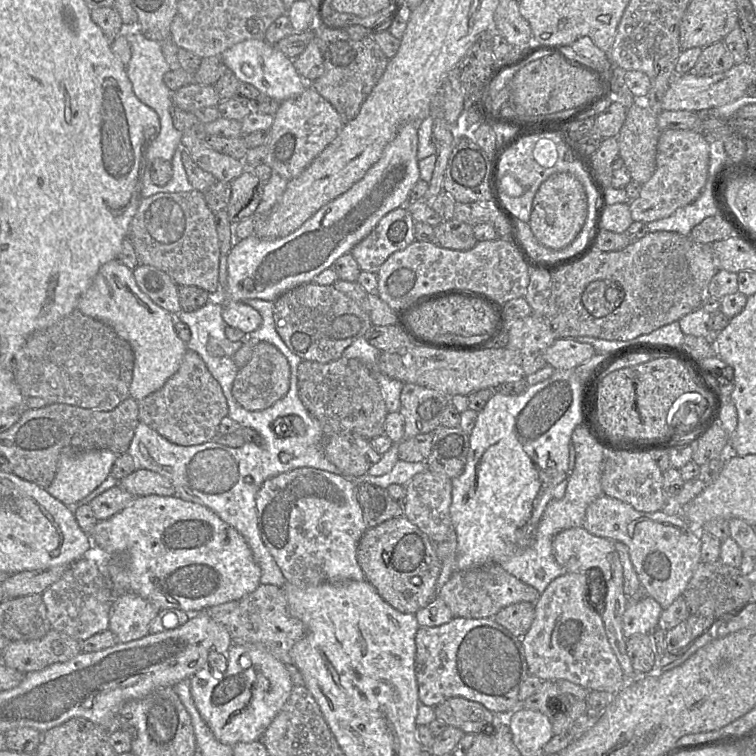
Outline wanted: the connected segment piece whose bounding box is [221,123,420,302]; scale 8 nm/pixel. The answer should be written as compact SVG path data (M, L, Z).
M419 123L402 125L396 137L383 150L380 159L370 167L361 180L321 207L294 232L277 239L261 239L256 235L250 235L243 240L236 240L228 253L227 284L222 291L221 299L235 302L261 299L273 302L286 291L312 282L315 276L331 267L340 256L351 253L352 248L371 233L383 216L405 206L409 201L409 193L420 179L417 158L418 128Z

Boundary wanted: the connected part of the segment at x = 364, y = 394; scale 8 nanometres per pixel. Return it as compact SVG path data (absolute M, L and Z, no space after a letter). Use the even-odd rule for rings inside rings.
M341 357L328 363L302 360L297 369L299 397L320 423L325 435L358 434L368 440L384 434L388 413L382 390L370 369L360 360Z

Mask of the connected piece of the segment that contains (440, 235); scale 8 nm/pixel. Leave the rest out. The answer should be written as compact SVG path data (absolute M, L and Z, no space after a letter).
M455 218L434 226L433 243L442 248L467 251L477 242L473 226Z

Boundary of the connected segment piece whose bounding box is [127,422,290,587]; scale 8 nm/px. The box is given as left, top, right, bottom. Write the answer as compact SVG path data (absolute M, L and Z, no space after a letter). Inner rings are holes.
M139 422L127 453L136 461L137 469L151 470L168 479L174 486L175 496L207 507L236 529L260 567L260 584L283 587L287 581L260 536L256 494L266 480L290 469L279 457L280 448L277 445L284 442L281 439L274 441L258 427L249 428L258 433L260 444L245 442L241 447L229 447L210 440L202 444L182 446L171 443L145 423ZM246 476L253 478L252 483L246 483Z

